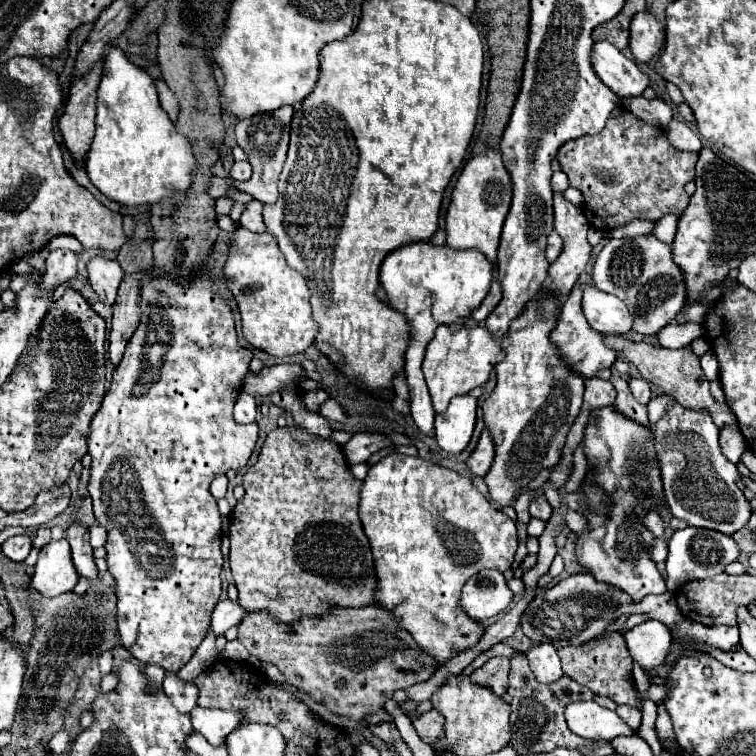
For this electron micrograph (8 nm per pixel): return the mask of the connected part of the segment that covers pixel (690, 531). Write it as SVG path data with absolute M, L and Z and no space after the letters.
M685 527L681 531L675 531L669 539L669 557L667 557L667 591L673 593L681 585L695 581L695 579L707 579L713 575L719 575L725 571L725 567L733 561L737 561L741 555L741 549L737 541L725 533L717 533L711 529L697 529L697 527Z

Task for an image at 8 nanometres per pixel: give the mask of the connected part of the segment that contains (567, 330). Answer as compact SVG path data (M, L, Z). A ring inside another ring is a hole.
M577 283L573 287L573 291L569 293L567 301L561 307L557 325L553 329L553 341L557 341L557 347L561 349L561 353L565 353L565 361L569 359L569 363L573 365L573 369L577 369L577 373L581 373L587 379L587 377L593 377L595 371L611 367L613 361L617 359L617 353L611 347L605 345L605 337L601 333L597 333L595 329L589 327L587 319L583 317L581 297L583 297L583 285Z

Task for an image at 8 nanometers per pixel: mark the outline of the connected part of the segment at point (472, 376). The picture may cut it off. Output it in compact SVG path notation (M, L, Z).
M439 325L435 337L427 345L427 353L423 359L423 375L435 411L445 411L453 397L467 395L471 389L487 383L493 367L501 361L501 357L505 357L503 347L485 325L477 325L473 329L461 327L457 331L453 331L449 325Z

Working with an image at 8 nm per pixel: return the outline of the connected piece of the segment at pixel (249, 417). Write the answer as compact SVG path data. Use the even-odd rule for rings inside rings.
M241 393L241 397L235 403L235 419L239 423L253 423L255 413L257 413L255 399L251 395L247 395L247 393Z

